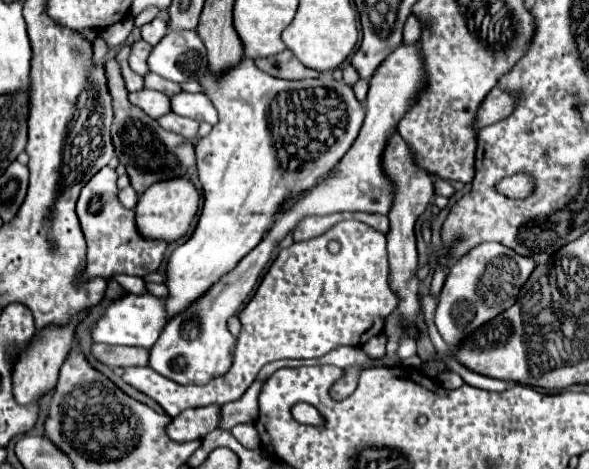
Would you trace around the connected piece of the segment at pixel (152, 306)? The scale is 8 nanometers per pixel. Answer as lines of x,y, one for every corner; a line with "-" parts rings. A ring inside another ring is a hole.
128,293
122,299
114,301
106,309
106,313
94,325
92,337
96,343
132,345
132,347
152,349
152,345
158,341
166,321
168,321
168,315
166,315
166,305
162,299
158,299
154,295
132,295
132,293

